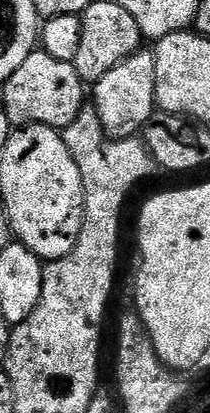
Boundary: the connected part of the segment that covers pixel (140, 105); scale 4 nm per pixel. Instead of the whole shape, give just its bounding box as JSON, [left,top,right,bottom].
[92,50,156,140]

